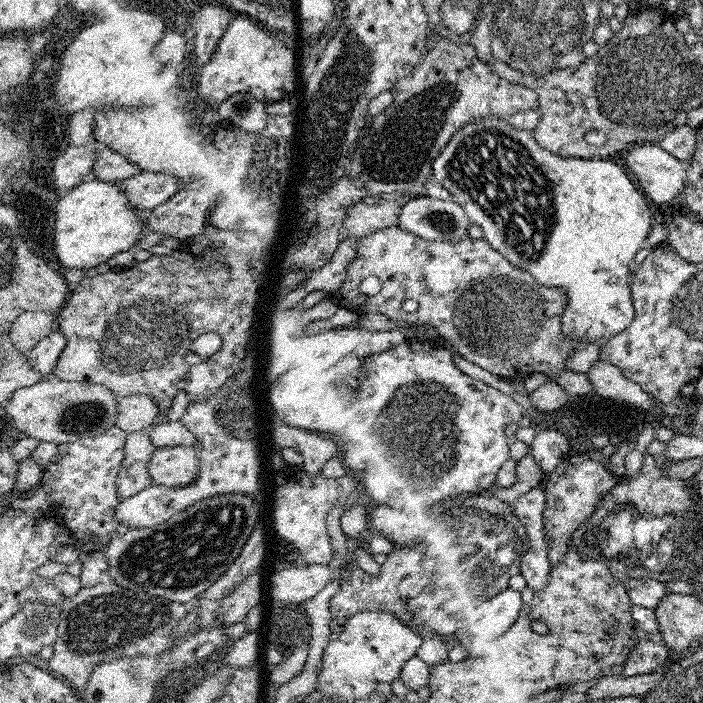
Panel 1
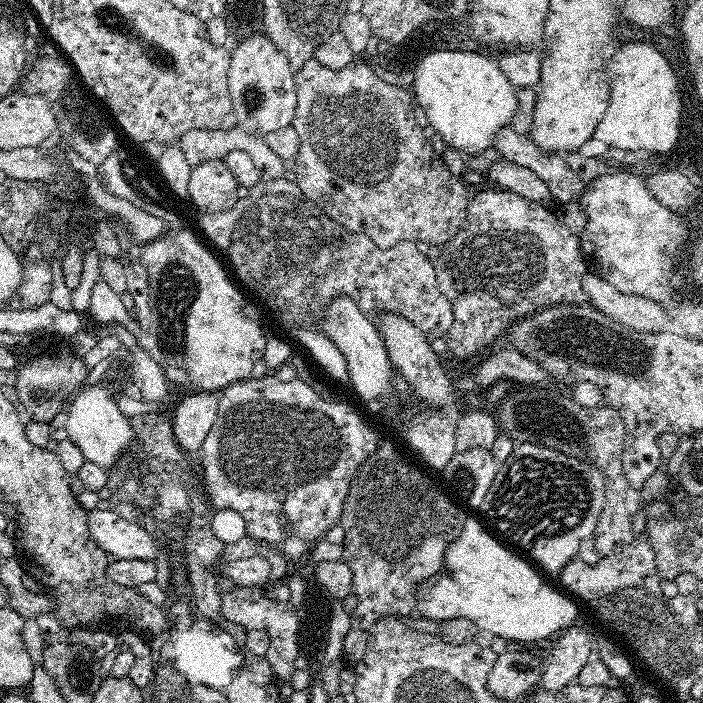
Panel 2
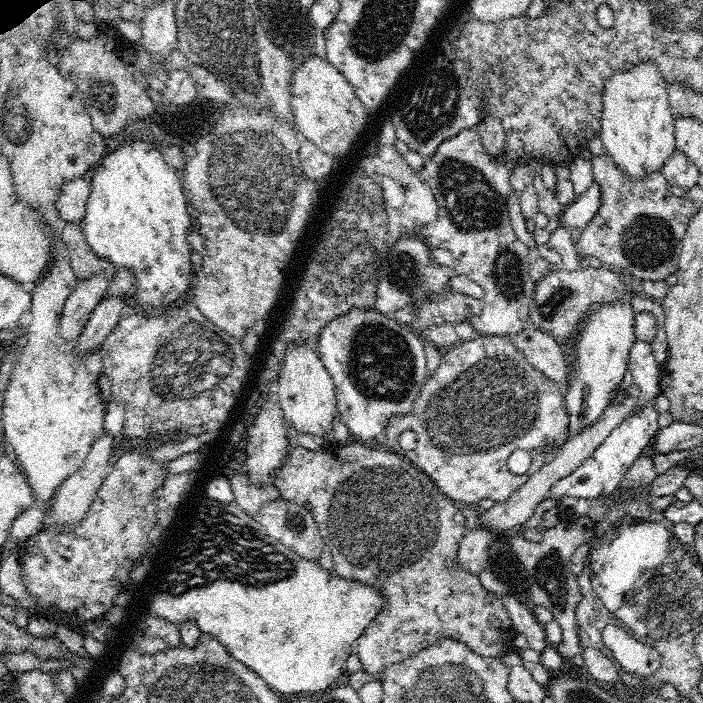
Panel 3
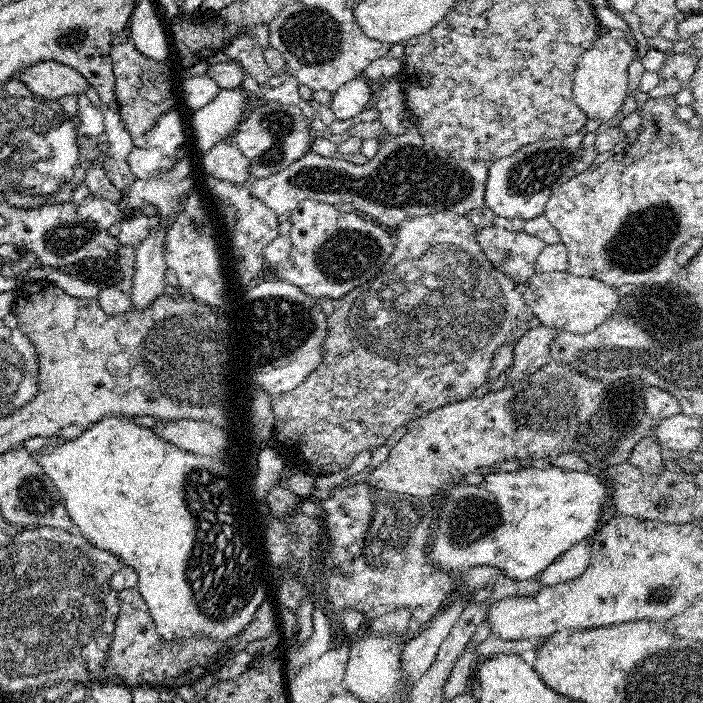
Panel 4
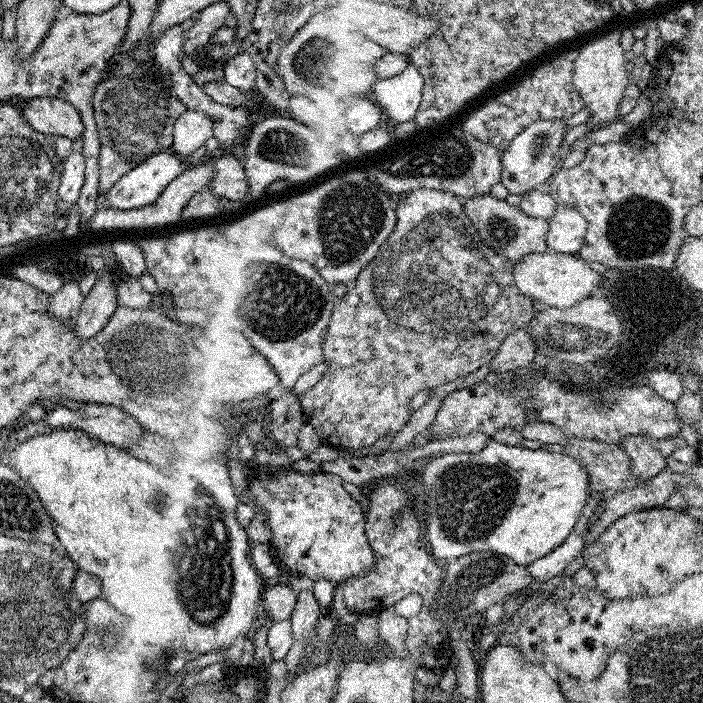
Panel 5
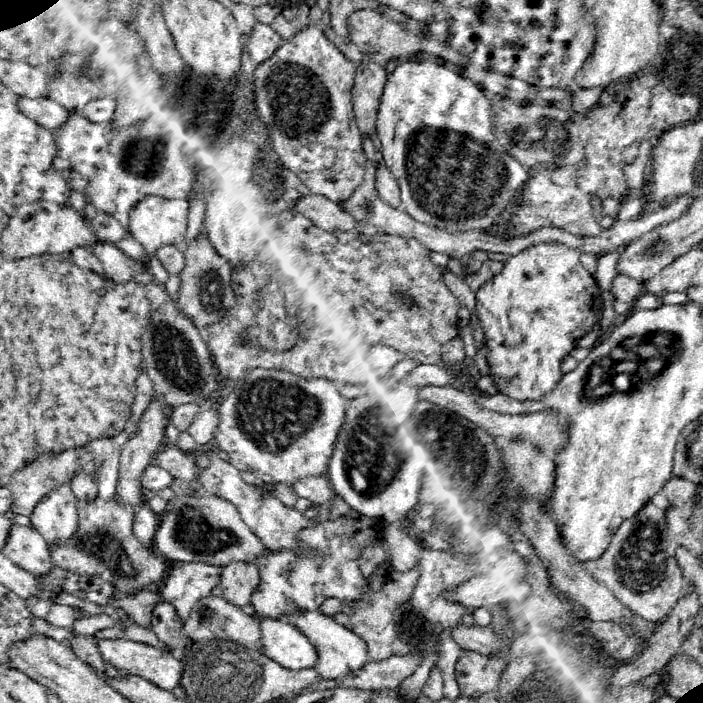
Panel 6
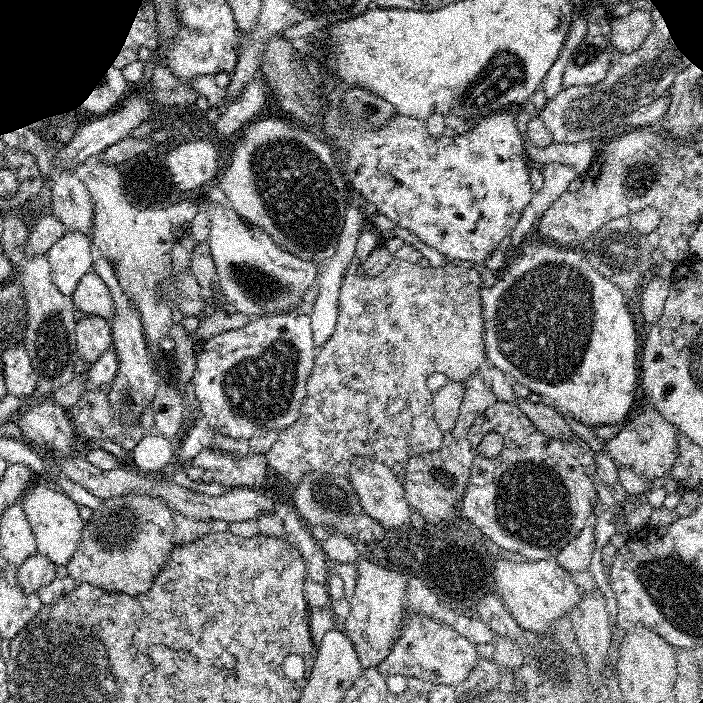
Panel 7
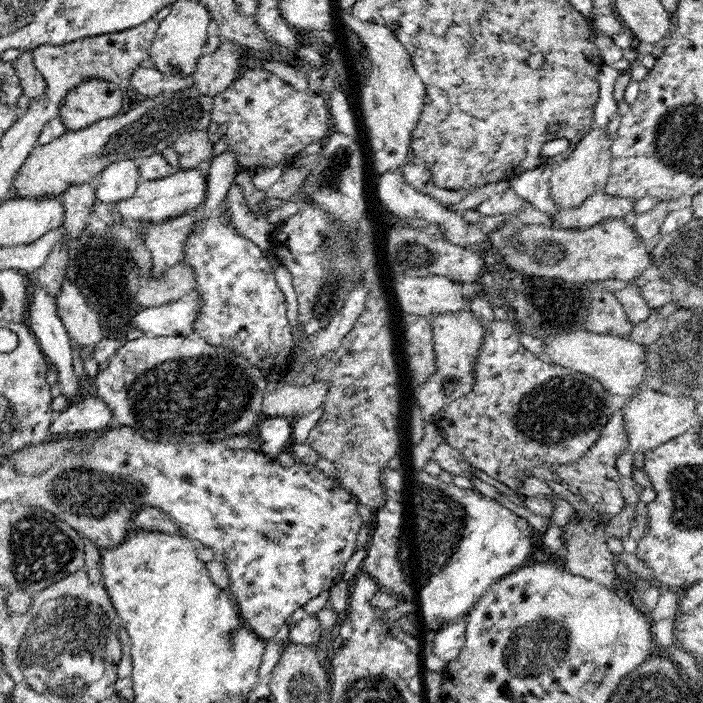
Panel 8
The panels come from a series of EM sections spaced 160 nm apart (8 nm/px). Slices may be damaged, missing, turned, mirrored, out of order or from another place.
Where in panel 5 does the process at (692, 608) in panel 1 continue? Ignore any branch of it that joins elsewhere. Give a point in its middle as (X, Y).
(55, 117)

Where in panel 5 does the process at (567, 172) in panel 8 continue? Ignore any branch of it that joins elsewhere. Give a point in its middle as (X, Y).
(599, 74)

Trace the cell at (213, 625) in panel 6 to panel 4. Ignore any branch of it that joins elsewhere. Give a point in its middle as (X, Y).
(195, 92)

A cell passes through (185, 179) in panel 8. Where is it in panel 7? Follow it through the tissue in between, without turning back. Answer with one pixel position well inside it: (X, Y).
(133, 389)

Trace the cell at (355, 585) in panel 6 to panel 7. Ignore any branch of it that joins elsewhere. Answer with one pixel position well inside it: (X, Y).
(92, 297)

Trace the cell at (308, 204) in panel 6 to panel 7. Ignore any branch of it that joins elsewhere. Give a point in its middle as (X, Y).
(446, 402)

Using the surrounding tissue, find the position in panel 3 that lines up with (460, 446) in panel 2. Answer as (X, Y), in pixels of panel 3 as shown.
(263, 471)

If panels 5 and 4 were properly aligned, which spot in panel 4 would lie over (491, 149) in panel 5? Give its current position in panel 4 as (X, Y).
(483, 180)

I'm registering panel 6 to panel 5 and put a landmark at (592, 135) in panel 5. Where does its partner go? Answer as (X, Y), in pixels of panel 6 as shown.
(79, 224)

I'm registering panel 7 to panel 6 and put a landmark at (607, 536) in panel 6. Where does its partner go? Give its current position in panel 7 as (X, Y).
(302, 31)

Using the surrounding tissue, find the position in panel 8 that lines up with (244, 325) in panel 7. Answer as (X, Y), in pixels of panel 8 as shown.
(288, 277)

